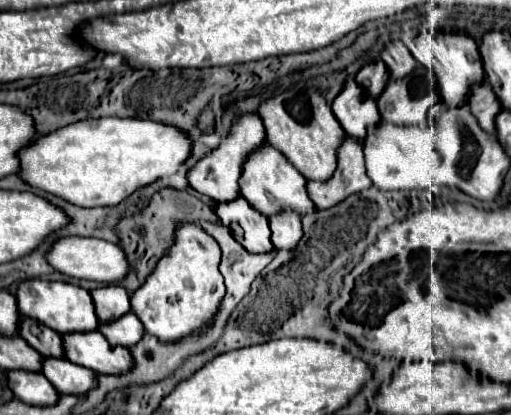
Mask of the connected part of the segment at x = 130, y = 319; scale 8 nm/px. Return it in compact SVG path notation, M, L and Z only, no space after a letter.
M134 312L122 316L118 322L112 322L110 326L102 326L102 322L100 322L98 330L108 338L110 344L128 346L128 348L136 346L144 336L144 326Z

